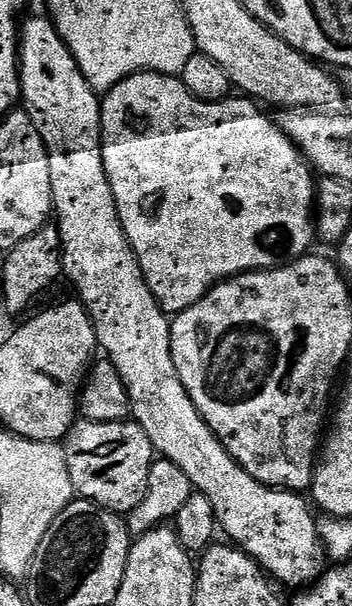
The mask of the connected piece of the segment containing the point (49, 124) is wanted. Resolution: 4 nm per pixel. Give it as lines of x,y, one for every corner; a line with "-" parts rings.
46,16
30,18
21,23
18,65
18,75
22,81
21,105
32,120
36,132
40,132
48,152
54,197
52,214
62,241
62,274
74,285
74,290
78,293
75,294
77,301
90,313
101,353
118,369
128,388
133,421
154,445
155,455
176,464
176,468
180,468
180,472
188,476
195,491
203,494
208,504
212,504
221,533
226,533
230,537
227,539
233,545
250,555
275,583
283,582
286,586
298,586
297,588
309,587
322,577
328,566
311,503
306,503
301,493
274,490
248,476
248,472
244,472
241,464
226,451
224,444
202,419
176,372
170,343
171,319
144,280
144,272
120,224
116,200
112,196
112,188
104,168
102,103
99,91
90,87
72,52
54,29
53,21

